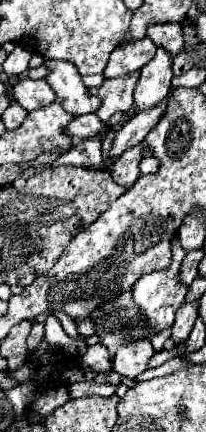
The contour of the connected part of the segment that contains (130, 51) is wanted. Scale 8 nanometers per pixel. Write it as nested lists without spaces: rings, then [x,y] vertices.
[[[144,37],[132,45],[122,45],[112,51],[110,61],[104,69],[104,77],[112,79],[112,77],[120,77],[120,75],[138,71],[154,57],[154,53],[156,53],[156,45],[148,37]]]

